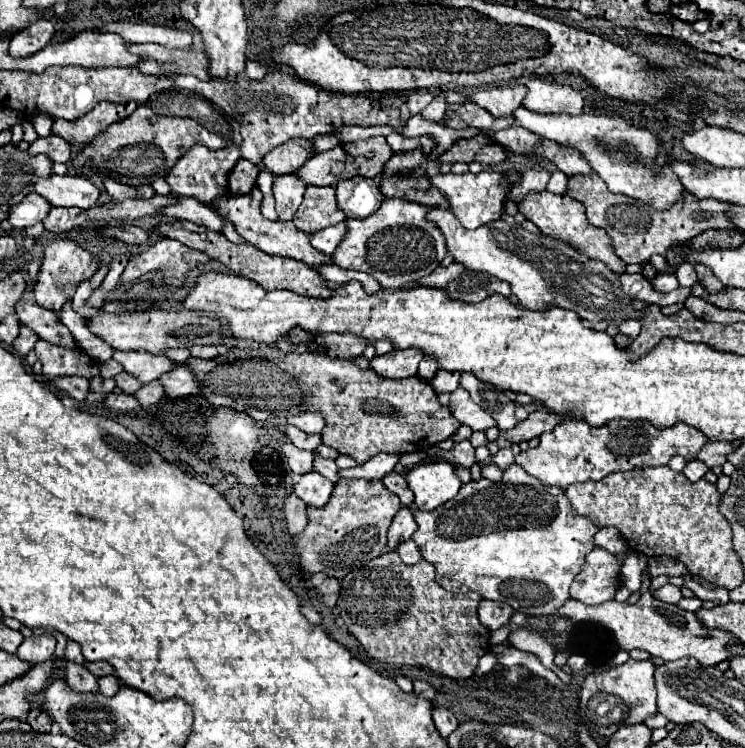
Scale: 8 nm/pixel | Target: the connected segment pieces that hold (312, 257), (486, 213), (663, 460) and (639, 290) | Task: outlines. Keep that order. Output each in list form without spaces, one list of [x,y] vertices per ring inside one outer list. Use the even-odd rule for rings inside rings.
[[[255,186],[249,194],[243,194],[243,196],[237,196],[237,198],[235,198],[235,196],[233,196],[233,198],[223,196],[223,198],[219,198],[219,200],[215,200],[213,206],[219,210],[219,214],[221,214],[223,218],[227,218],[227,220],[233,222],[237,234],[239,234],[241,238],[245,238],[245,242],[253,244],[255,248],[259,248],[259,250],[265,252],[265,254],[287,256],[287,258],[293,258],[293,260],[301,260],[301,262],[305,262],[305,264],[309,264],[309,266],[333,264],[333,258],[327,256],[327,254],[323,254],[323,252],[319,252],[319,250],[315,250],[315,248],[309,244],[309,234],[303,232],[303,230],[299,230],[299,228],[295,228],[293,222],[271,222],[271,220],[265,220],[265,218],[261,216],[261,210],[259,210],[261,198],[263,198],[263,194],[261,194],[261,190]]]
[[[483,170],[479,174],[465,172],[461,176],[449,172],[449,174],[437,174],[429,178],[431,184],[443,192],[449,200],[449,210],[455,214],[455,218],[465,226],[465,228],[479,228],[483,224],[489,224],[501,216],[501,204],[505,204],[505,194],[509,192],[509,184],[503,182],[499,172],[493,170]]]
[[[567,418],[557,424],[553,432],[545,432],[537,448],[519,452],[515,462],[527,474],[543,480],[543,484],[559,484],[561,488],[567,488],[575,482],[603,480],[613,472],[665,466],[673,456],[683,456],[687,462],[691,462],[707,442],[709,438],[703,432],[687,424],[655,428],[645,420],[611,420],[609,424],[595,428],[585,420]]]
[[[623,274],[621,284],[623,284],[623,292],[627,292],[627,296],[657,304],[657,306],[669,306],[675,302],[685,302],[689,298],[689,288],[681,288],[681,286],[673,292],[667,292],[667,294],[655,292],[651,288],[649,280],[645,280],[641,274]]]

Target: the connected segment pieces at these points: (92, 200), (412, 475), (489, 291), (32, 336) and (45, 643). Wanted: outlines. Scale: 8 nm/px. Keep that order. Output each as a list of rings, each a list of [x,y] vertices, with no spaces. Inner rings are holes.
[[[53,174],[47,180],[35,184],[35,192],[51,202],[51,206],[77,206],[93,208],[99,200],[101,190],[89,182],[85,176],[57,176]]]
[[[445,460],[411,468],[407,472],[407,484],[415,494],[415,506],[419,510],[435,510],[455,498],[461,488],[461,480],[457,478],[453,464]]]
[[[465,270],[459,278],[445,286],[449,300],[459,300],[465,304],[477,304],[487,296],[501,294],[503,298],[511,296],[511,288],[503,280],[495,280],[493,276],[479,274],[473,270]]]
[[[21,326],[21,332],[19,332],[19,336],[15,338],[13,348],[15,348],[21,356],[27,356],[27,352],[35,346],[37,340],[39,340],[39,336],[37,336],[35,332],[31,332],[31,330],[27,330],[25,326]]]
[[[41,634],[41,636],[31,636],[27,638],[19,650],[17,650],[17,656],[25,662],[31,662],[31,664],[39,664],[43,660],[47,660],[47,656],[53,656],[53,650],[55,650],[55,636],[53,634]]]

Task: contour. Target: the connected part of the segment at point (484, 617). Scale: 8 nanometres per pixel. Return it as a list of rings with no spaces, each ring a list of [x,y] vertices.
[[[481,600],[479,604],[479,620],[485,628],[491,632],[505,626],[513,616],[513,608],[503,602],[493,602],[493,600]]]

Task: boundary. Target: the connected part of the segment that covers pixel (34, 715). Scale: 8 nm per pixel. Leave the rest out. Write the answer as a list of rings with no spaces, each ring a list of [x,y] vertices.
[[[31,708],[27,722],[31,724],[31,728],[33,728],[35,732],[51,732],[51,718],[49,718],[49,714],[47,714],[45,710],[41,710],[41,708]]]

